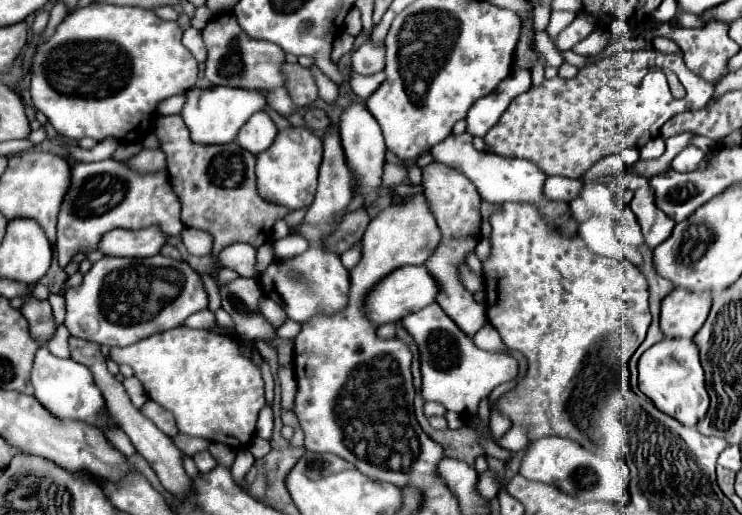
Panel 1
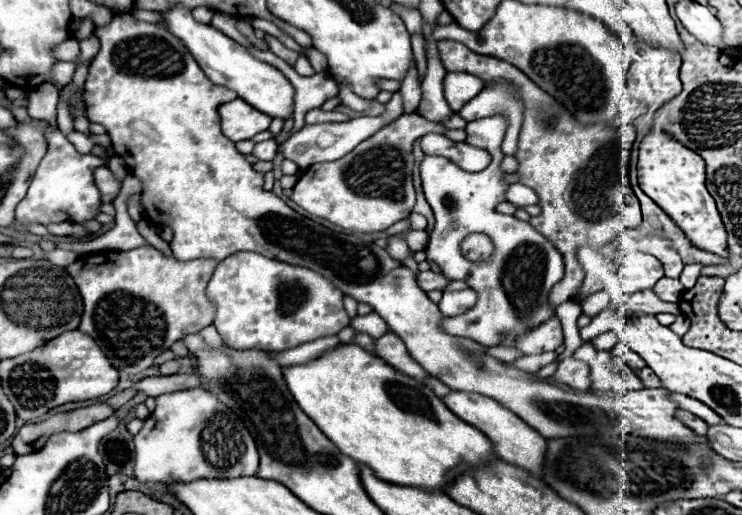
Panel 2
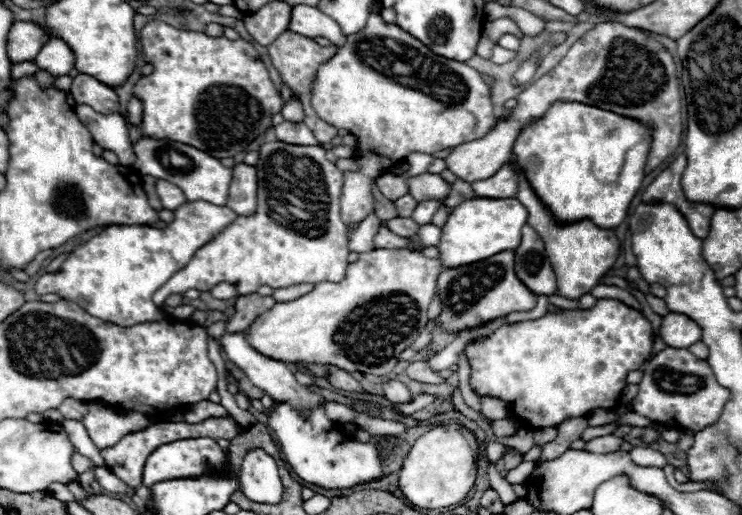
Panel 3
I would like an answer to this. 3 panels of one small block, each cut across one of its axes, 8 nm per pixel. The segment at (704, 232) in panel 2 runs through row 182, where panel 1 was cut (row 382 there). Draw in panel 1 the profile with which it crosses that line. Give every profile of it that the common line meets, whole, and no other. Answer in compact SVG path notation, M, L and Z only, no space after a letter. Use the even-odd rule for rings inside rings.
M664 338L648 348L638 362L638 386L640 390L672 418L684 426L696 426L708 410L710 398L704 384L704 370L700 364L700 352L692 338Z

